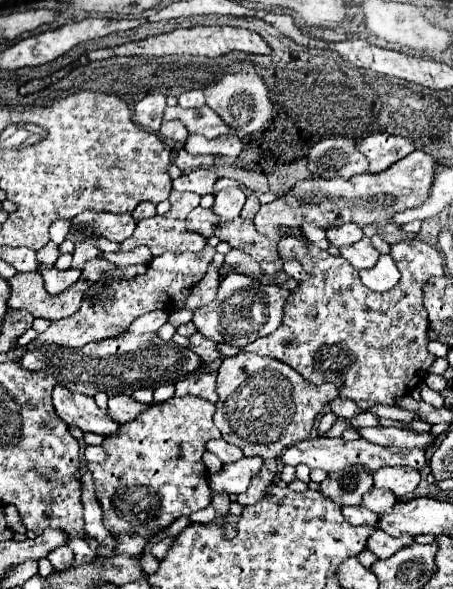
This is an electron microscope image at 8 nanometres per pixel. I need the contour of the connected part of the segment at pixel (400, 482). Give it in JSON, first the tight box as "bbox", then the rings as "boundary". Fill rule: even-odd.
{"bbox":[373,469,421,499],"boundary":[[[379,469],[373,475],[373,483],[377,489],[389,489],[393,491],[399,499],[413,493],[413,489],[419,485],[421,475],[415,469]]]}

